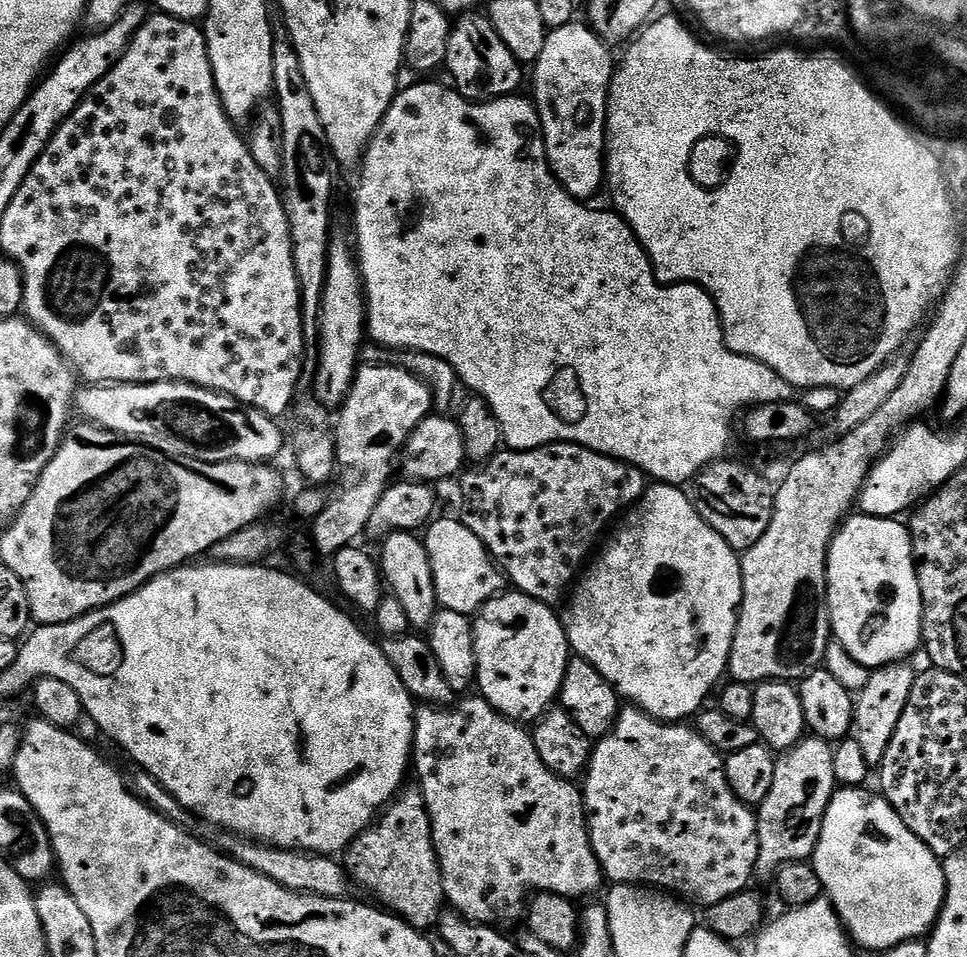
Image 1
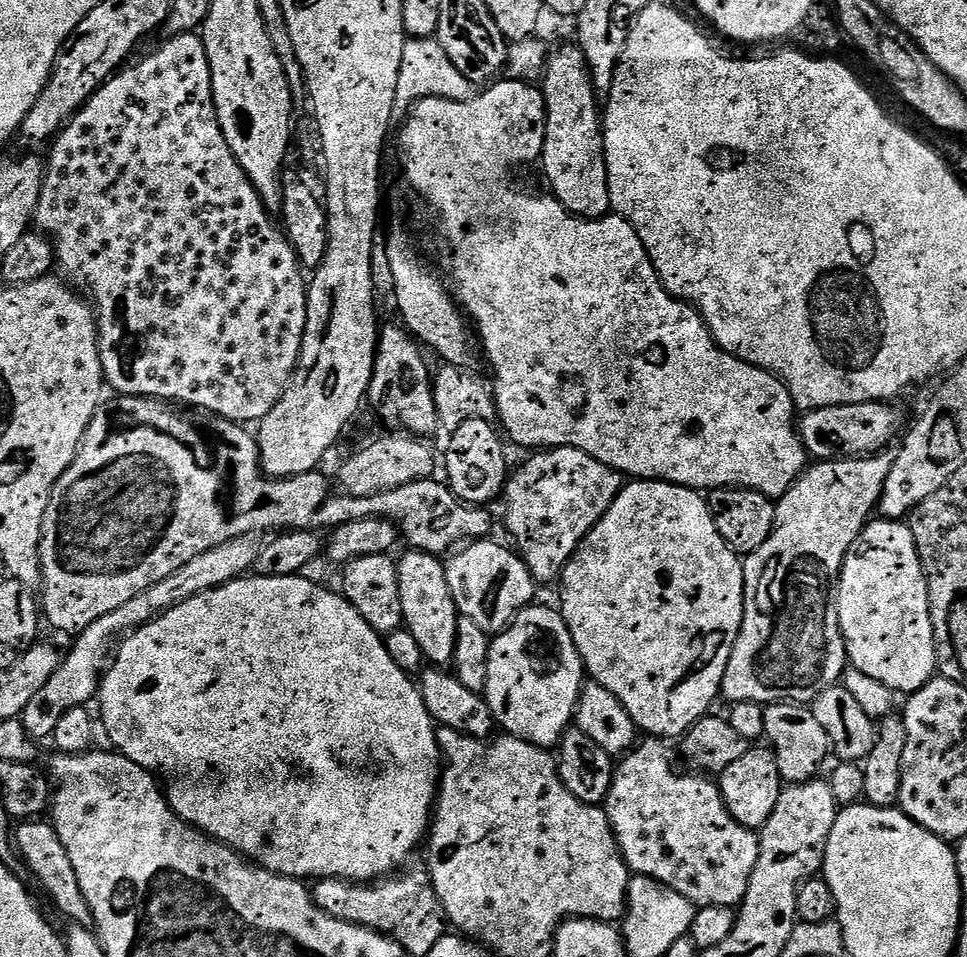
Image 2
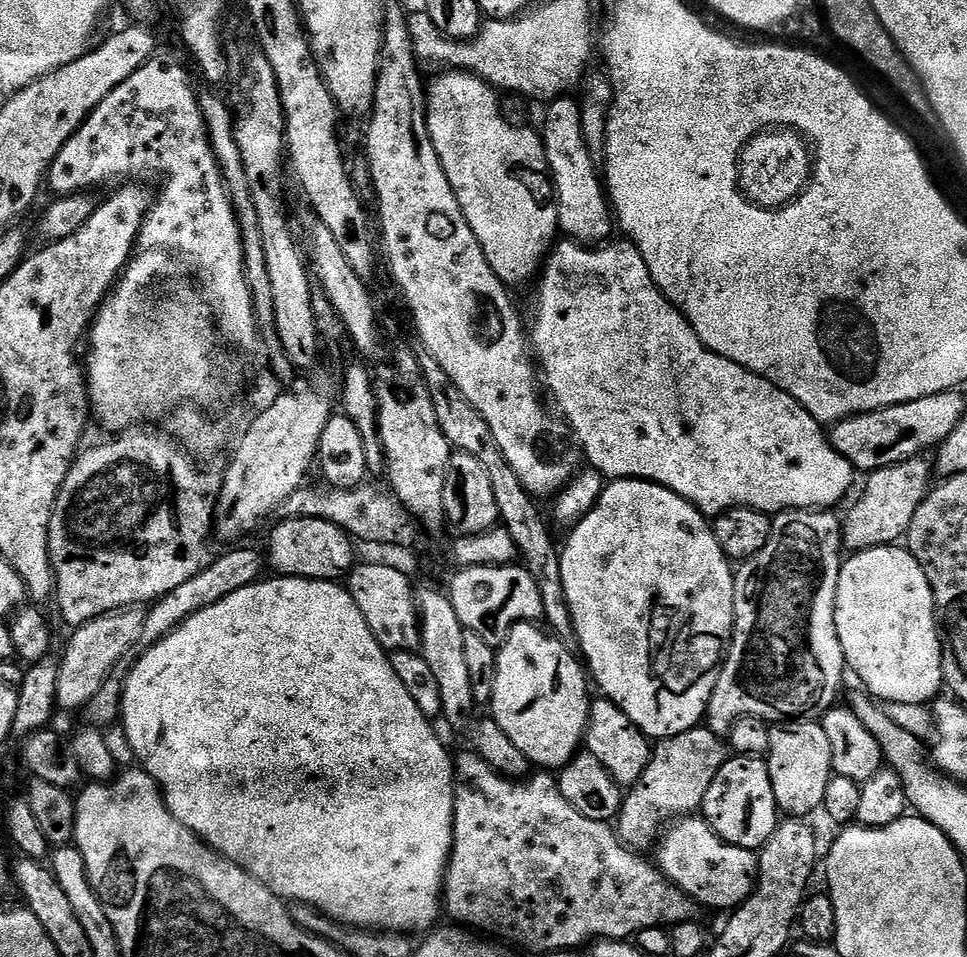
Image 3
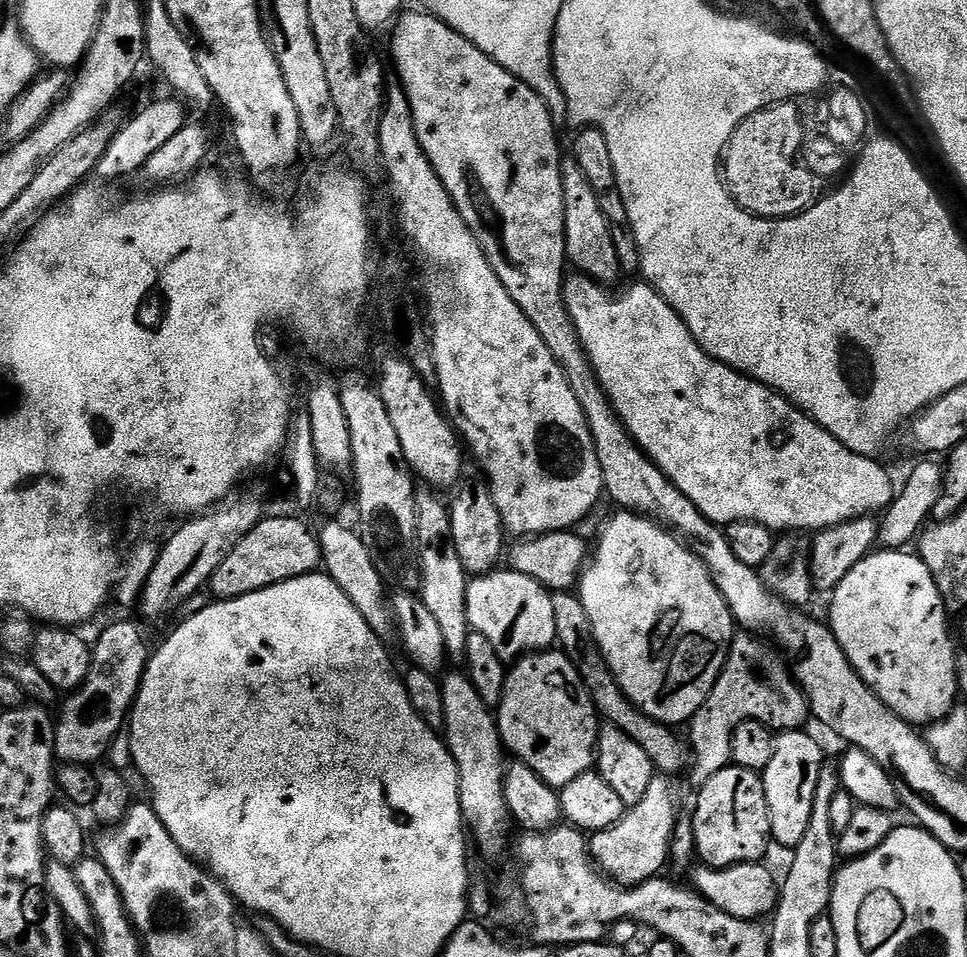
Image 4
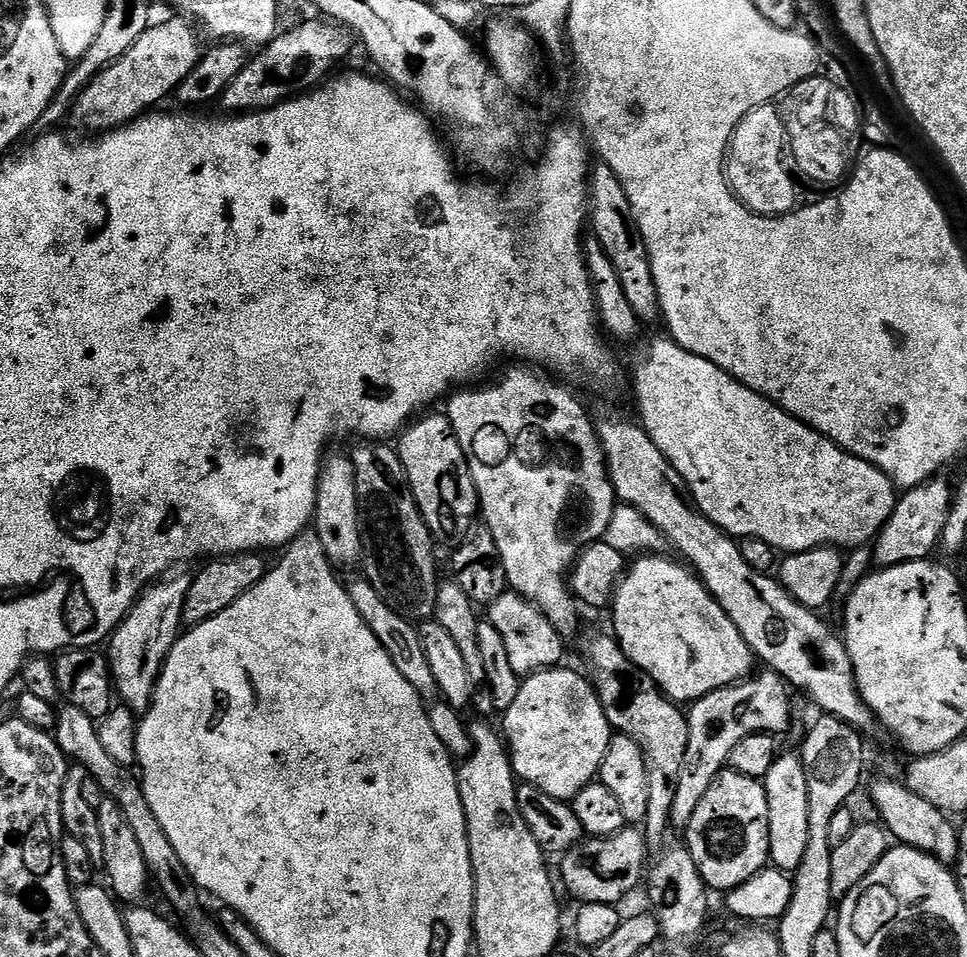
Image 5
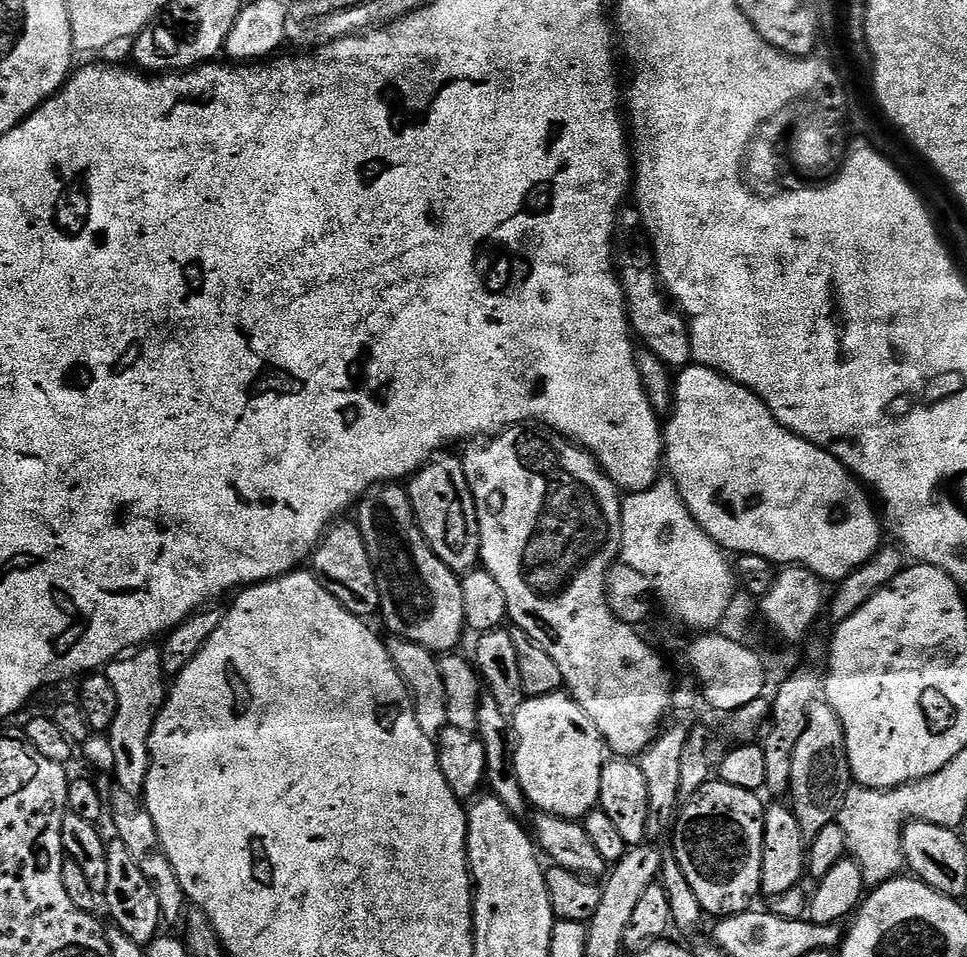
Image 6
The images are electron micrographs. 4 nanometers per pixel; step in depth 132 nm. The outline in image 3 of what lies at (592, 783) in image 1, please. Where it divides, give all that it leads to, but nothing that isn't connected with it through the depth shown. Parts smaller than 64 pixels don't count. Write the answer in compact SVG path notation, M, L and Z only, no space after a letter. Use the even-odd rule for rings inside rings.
M680 818L669 828L655 845L654 864L675 888L708 908L735 910L751 896L758 875L758 856L753 849L727 844L703 818Z

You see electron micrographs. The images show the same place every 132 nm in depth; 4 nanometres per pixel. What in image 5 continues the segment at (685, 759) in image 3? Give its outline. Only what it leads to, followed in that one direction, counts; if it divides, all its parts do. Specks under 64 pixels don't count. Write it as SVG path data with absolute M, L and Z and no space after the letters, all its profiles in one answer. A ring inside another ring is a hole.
M626 826L613 836L585 839L569 852L563 853L560 876L558 872L559 883L562 888L564 883L565 890L581 905L619 905L619 900L626 899L639 884L641 887L649 863L648 851L650 845L643 831L636 826Z

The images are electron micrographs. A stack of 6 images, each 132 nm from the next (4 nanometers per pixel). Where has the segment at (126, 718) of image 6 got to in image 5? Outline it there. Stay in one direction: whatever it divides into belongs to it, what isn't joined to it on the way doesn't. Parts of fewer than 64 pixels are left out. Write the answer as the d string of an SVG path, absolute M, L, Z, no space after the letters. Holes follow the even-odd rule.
M169 575L145 588L110 637L112 649L107 649L106 655L112 665L114 688L122 704L135 714L147 712L152 705L160 672L182 632L184 603L186 592L192 585L192 576L176 575Z

